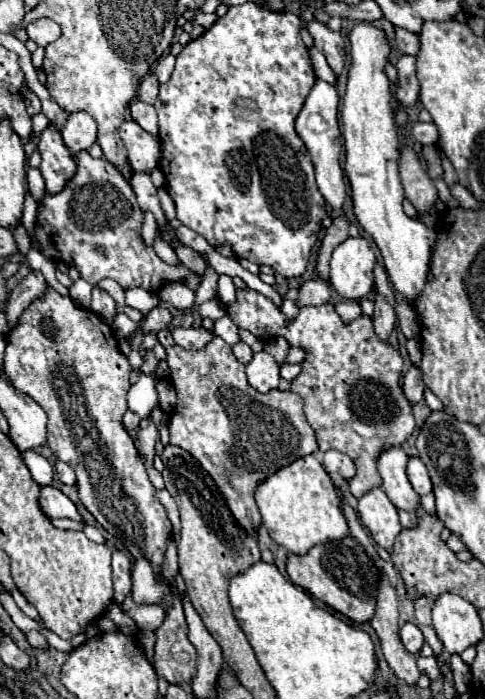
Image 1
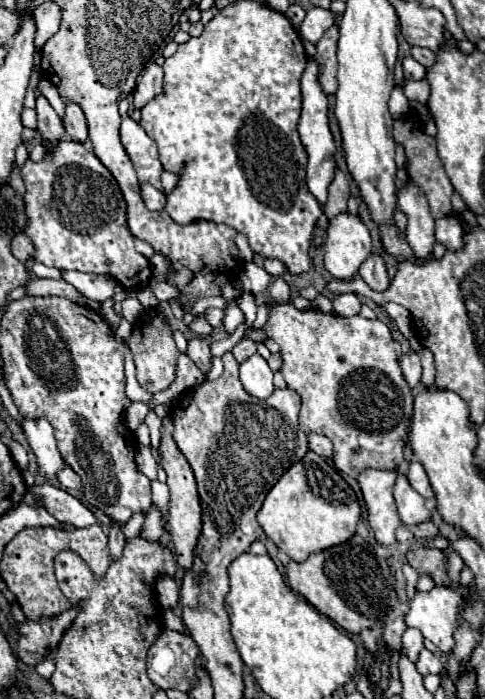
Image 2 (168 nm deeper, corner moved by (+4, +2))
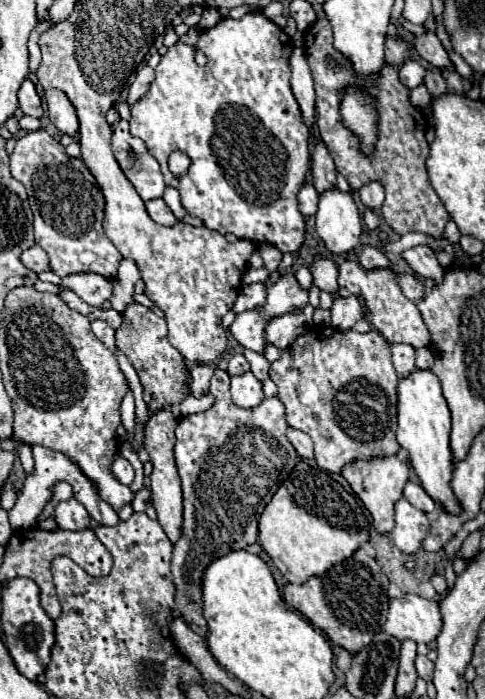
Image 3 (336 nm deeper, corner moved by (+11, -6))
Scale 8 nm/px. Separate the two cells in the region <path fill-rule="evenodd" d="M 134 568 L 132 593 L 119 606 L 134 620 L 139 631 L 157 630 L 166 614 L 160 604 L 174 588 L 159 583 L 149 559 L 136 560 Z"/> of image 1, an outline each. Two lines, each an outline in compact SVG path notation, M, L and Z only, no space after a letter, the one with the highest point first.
M147 558L136 560L132 573L132 598L137 604L160 605L174 588L159 583Z
M132 593L119 605L134 620L139 631L154 631L165 620L166 611L161 605L142 605L133 601Z

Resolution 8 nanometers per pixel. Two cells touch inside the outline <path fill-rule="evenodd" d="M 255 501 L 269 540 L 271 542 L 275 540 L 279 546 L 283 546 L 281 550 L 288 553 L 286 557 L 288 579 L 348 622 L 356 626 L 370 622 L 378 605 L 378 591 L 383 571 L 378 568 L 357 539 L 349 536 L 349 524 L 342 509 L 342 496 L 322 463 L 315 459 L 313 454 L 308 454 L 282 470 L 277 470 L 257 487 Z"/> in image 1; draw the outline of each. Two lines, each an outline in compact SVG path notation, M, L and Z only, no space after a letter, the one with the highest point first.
M313 454L295 460L262 482L255 491L255 501L269 540L275 540L283 546L281 550L291 555L305 555L313 546L350 535L342 509L342 496L325 467Z
M353 537L330 540L313 546L307 554L288 553L287 574L295 586L300 586L316 601L332 609L342 618L358 626L370 622L378 605L378 591L383 571Z

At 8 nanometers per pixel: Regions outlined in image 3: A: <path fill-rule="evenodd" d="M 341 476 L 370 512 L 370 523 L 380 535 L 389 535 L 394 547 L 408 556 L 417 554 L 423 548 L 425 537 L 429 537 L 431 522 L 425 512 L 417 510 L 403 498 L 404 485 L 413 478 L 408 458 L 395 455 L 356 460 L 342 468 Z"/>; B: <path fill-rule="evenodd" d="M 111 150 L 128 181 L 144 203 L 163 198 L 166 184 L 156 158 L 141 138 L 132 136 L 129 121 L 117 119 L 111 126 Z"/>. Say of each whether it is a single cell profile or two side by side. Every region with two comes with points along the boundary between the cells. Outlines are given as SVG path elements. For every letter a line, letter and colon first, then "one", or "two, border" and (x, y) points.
A: two, border (402, 498), (394, 504), (394, 525), (389, 534)
B: one

